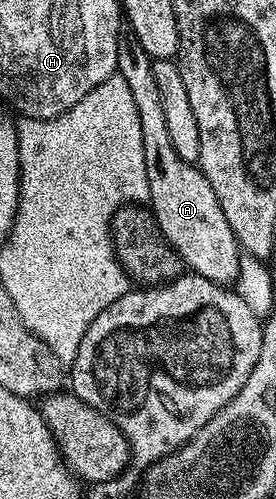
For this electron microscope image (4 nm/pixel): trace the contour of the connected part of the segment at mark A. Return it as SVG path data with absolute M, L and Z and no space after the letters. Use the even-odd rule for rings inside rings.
M134 38L120 43L117 62L117 74L125 78L129 85L129 94L133 94L133 103L137 106L137 118L141 118L141 146L145 150L145 178L149 186L149 211L154 216L159 232L167 245L183 259L184 265L194 275L209 278L214 284L230 285L239 275L241 249L233 230L229 226L229 218L225 218L225 210L221 210L221 202L217 202L217 194L213 194L213 186L209 186L209 178L195 164L185 162L175 150L169 139L169 130L165 123L165 110L161 106L161 94L157 91L157 82L153 79L152 58Z

